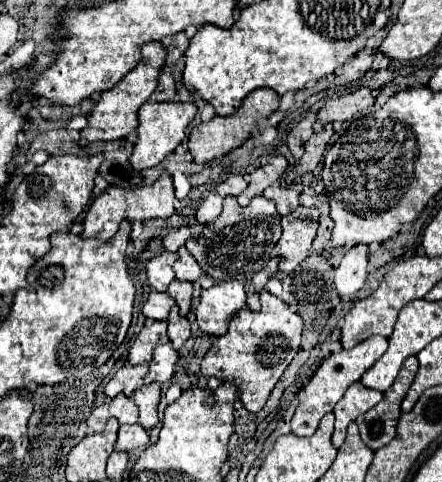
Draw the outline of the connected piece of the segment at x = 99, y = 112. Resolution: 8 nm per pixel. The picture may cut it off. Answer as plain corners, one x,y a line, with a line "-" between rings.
146,43
142,45
142,59
140,63
112,89
104,91
92,113
88,115
88,129
92,131
92,141
110,141
110,139
124,139
138,127
138,109
142,103
148,101
152,91
158,85
158,77
162,73
166,61
166,47
162,43

